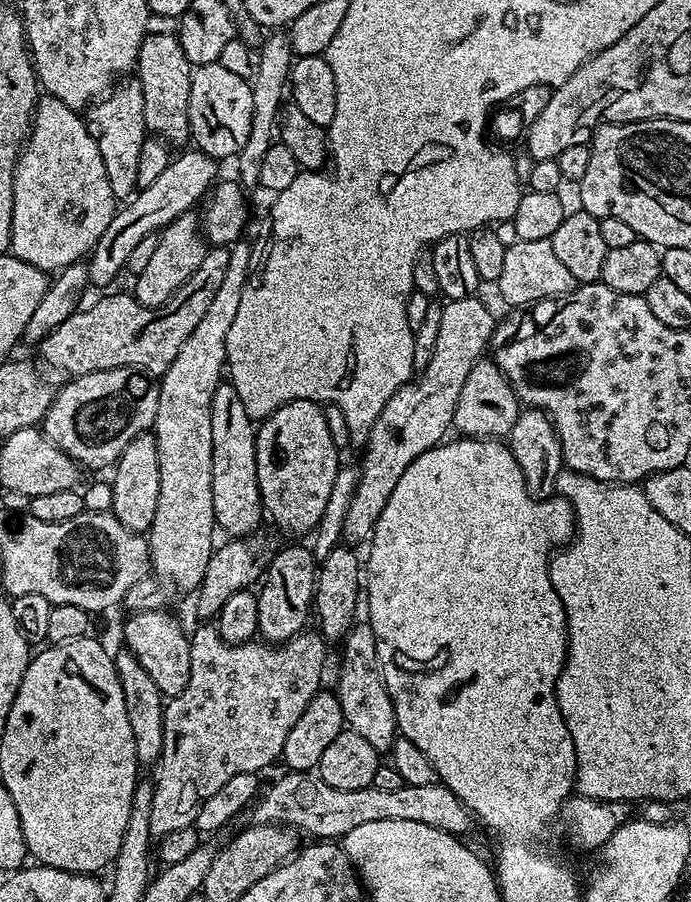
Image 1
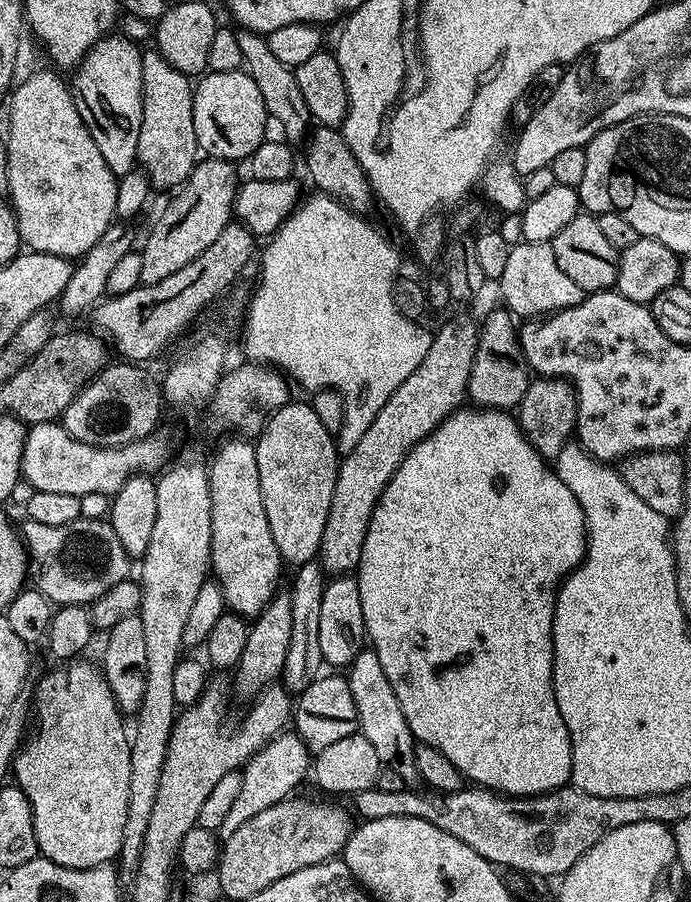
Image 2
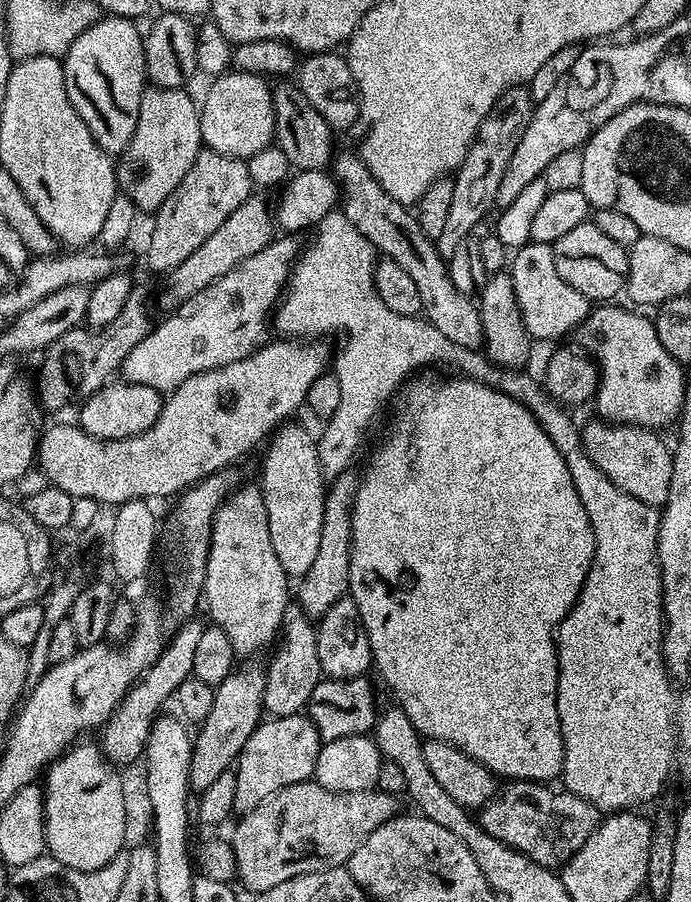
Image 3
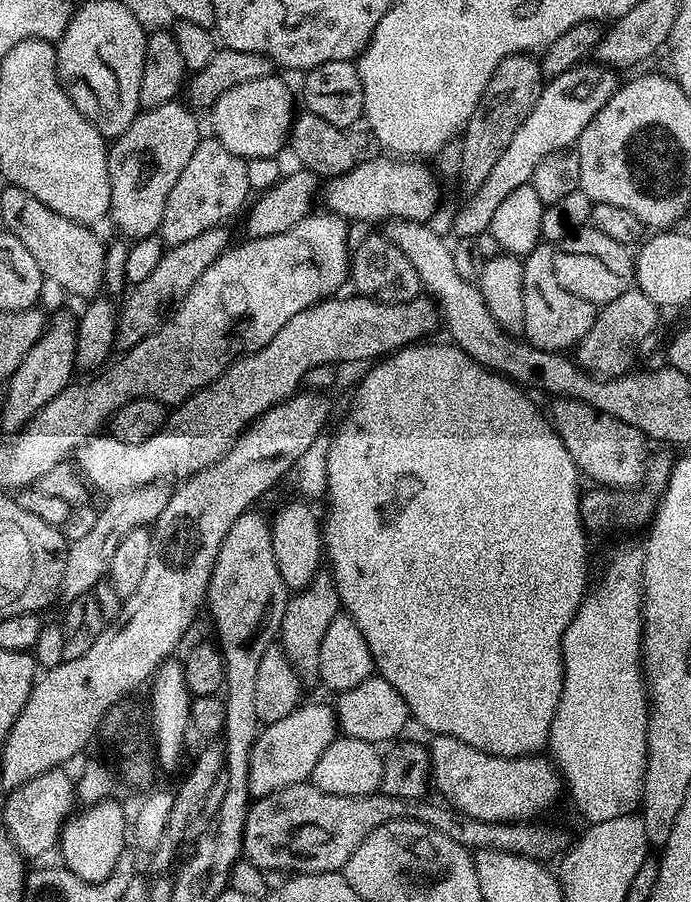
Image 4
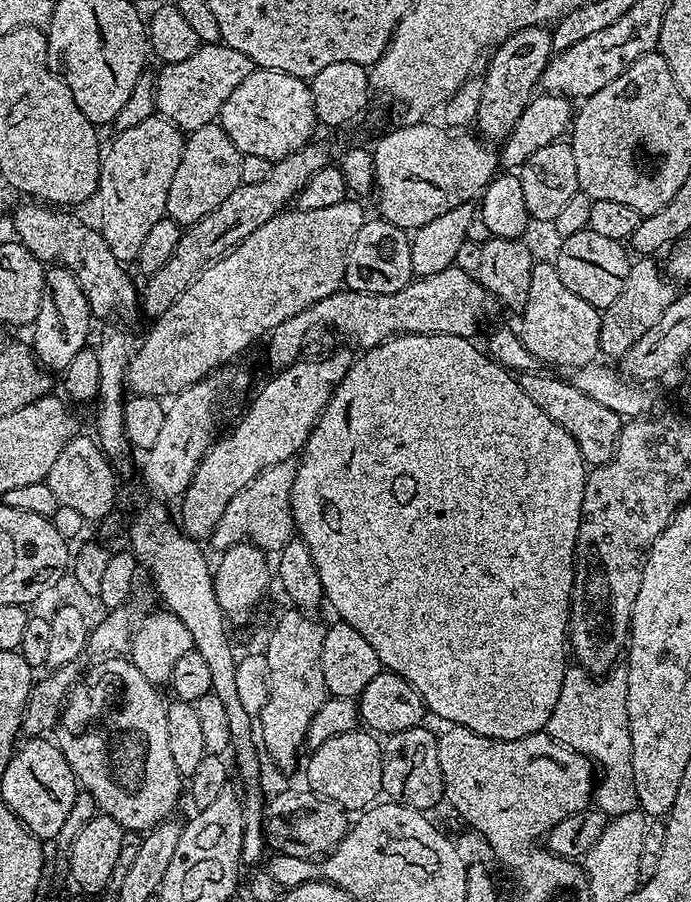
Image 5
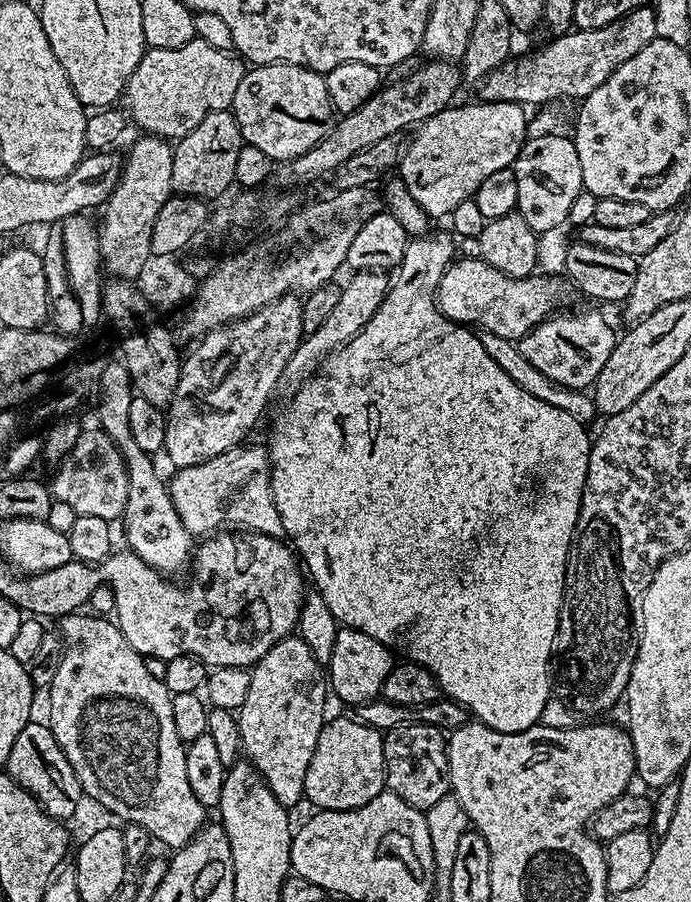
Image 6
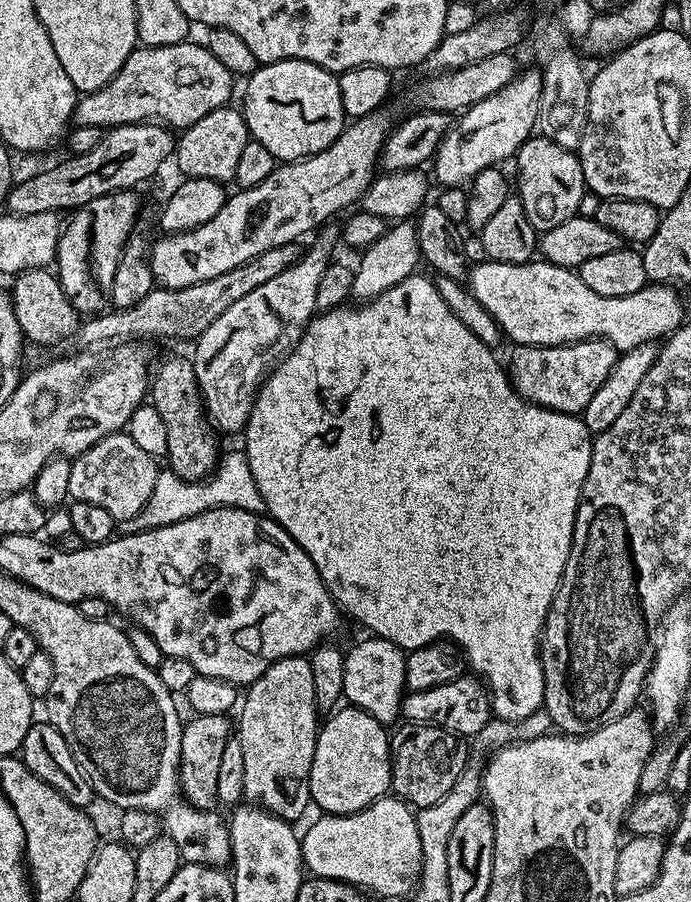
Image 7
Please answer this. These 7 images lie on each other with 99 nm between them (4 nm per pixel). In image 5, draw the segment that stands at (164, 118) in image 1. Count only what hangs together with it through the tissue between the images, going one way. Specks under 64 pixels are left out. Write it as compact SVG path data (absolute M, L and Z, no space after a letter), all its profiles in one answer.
M159 114L146 118L146 122L138 122L138 126L130 126L130 130L122 130L113 135L112 145L103 149L100 157L100 224L98 230L106 238L106 246L110 246L110 254L122 262L139 261L142 241L154 226L154 222L165 219L168 207L166 198L170 198L170 181L178 170L178 162L182 162L182 150L186 139L185 133Z

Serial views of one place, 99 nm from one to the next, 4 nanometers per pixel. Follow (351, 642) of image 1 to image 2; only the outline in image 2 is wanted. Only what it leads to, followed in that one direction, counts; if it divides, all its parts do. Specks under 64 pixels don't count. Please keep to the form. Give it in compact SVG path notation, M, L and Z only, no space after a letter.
M371 650L360 651L347 669L346 679L358 710L356 722L359 735L364 736L370 746L374 746L383 767L398 770L405 785L419 785L421 779L414 762L417 741L412 738L410 726L406 726L406 714L402 714L402 706L398 706L394 686L390 686L390 678L386 678L386 670L382 670L378 654Z

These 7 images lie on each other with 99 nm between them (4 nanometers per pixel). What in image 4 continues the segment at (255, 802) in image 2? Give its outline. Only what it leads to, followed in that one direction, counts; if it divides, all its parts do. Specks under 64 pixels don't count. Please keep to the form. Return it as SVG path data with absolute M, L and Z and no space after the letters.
M324 702L301 703L286 718L265 725L252 744L248 775L249 795L254 798L269 796L288 785L305 783L311 777L323 751L330 742L336 740L338 733L335 707Z

